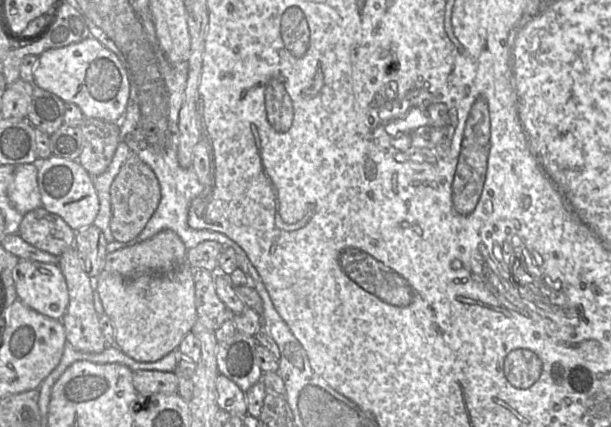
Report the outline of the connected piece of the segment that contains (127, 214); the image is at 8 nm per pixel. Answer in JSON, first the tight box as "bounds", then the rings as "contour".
{"bounds":[110,154,160,243],"contour":[[[136,154],[131,155],[110,186],[110,231],[114,241],[125,243],[135,239],[155,213],[160,199],[160,185],[154,171]]]}

